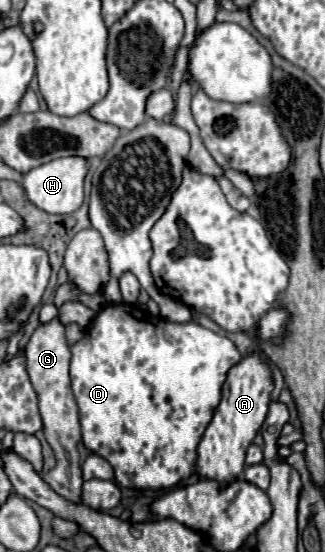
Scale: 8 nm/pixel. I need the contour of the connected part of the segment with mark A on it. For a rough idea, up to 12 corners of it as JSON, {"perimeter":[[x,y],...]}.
{"perimeter":[[257,354],[227,374],[199,446],[197,474],[221,488],[271,402],[271,370]]}

